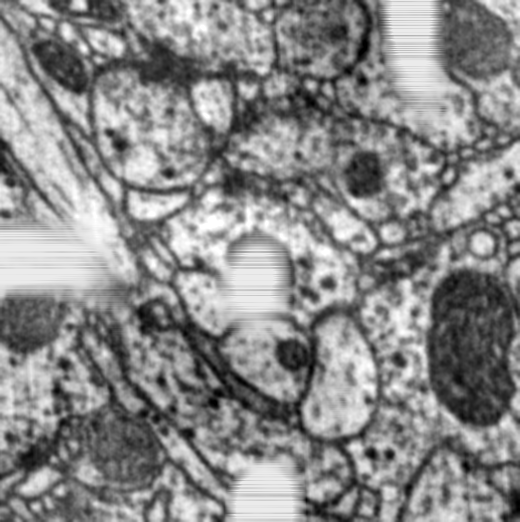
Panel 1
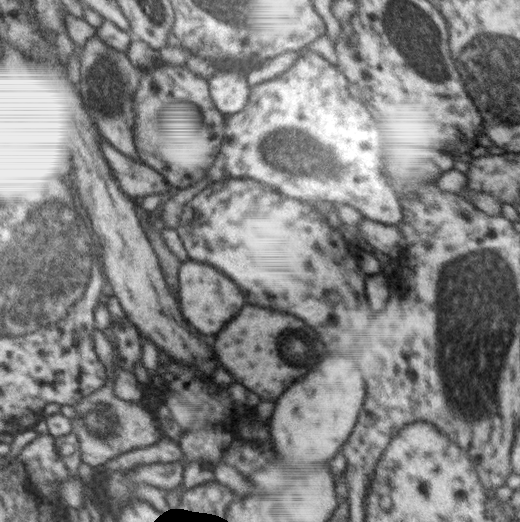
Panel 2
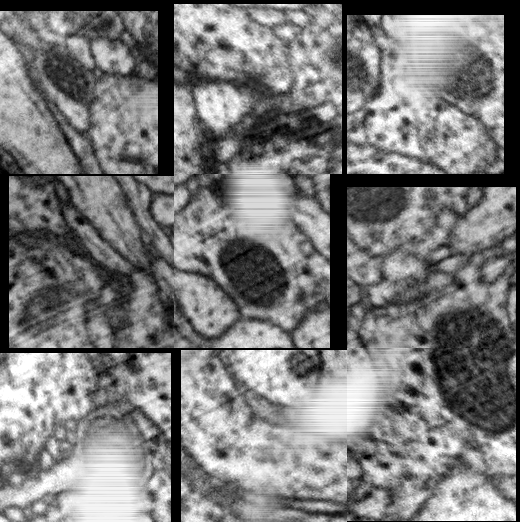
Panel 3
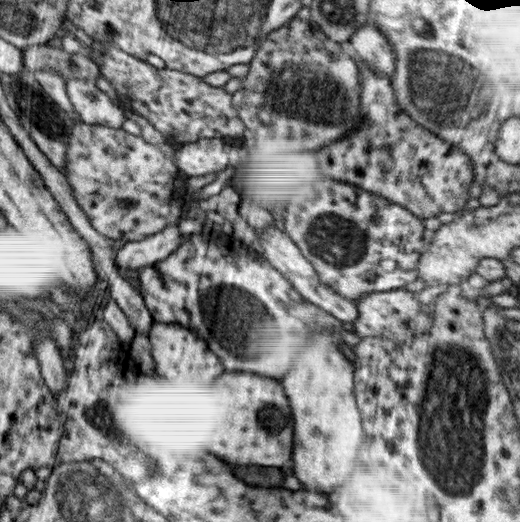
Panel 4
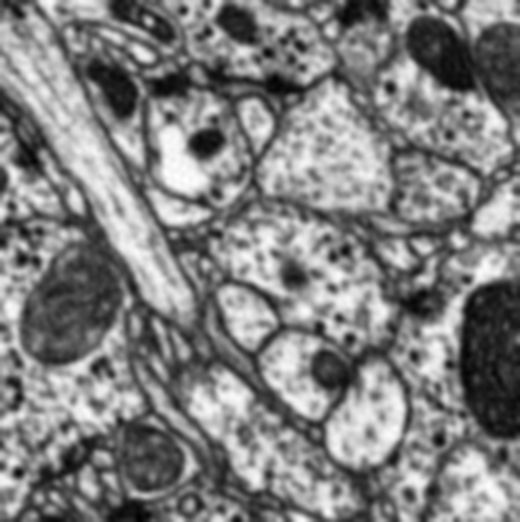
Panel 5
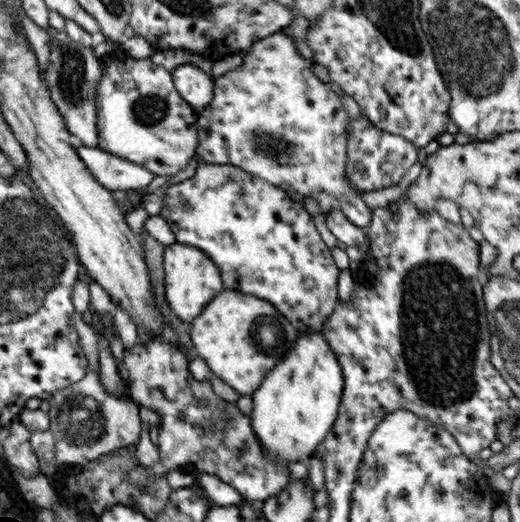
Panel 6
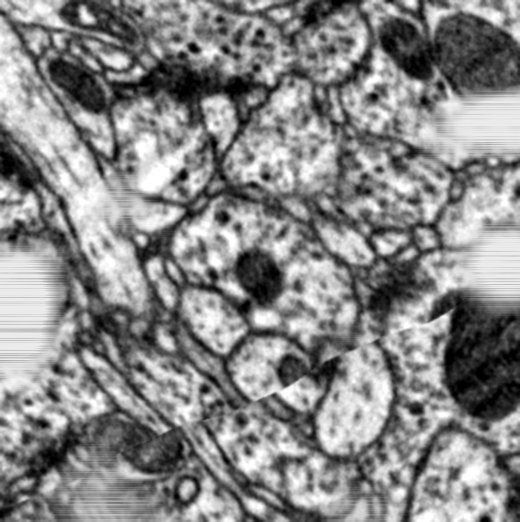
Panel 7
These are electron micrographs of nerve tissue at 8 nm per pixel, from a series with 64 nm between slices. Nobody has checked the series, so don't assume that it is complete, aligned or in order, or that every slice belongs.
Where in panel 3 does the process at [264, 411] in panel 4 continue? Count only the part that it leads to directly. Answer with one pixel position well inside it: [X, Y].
[276, 360]

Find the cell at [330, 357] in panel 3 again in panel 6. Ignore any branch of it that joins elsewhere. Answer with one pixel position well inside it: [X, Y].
[294, 411]

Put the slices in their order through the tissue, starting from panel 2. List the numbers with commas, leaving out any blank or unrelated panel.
2, 6, 5, 7, 1, 3, 4

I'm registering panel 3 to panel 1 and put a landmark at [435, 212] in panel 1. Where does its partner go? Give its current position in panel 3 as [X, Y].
[452, 234]

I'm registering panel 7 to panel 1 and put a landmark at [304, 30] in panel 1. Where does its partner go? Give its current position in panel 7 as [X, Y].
[317, 43]

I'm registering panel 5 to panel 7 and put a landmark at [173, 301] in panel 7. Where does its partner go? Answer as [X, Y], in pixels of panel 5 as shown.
[205, 294]

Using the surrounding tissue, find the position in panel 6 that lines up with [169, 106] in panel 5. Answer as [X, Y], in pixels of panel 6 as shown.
[114, 74]

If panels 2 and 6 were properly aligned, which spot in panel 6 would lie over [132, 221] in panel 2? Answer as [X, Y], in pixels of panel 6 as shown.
[111, 209]

